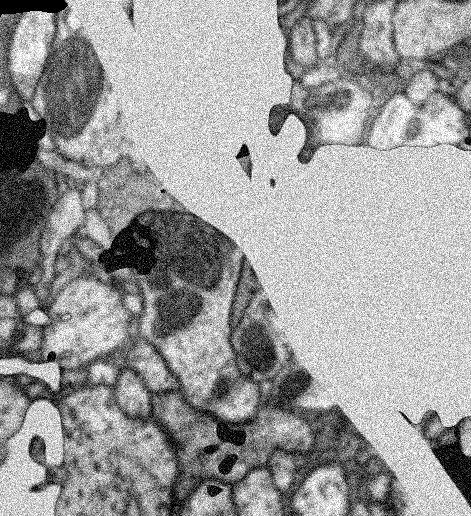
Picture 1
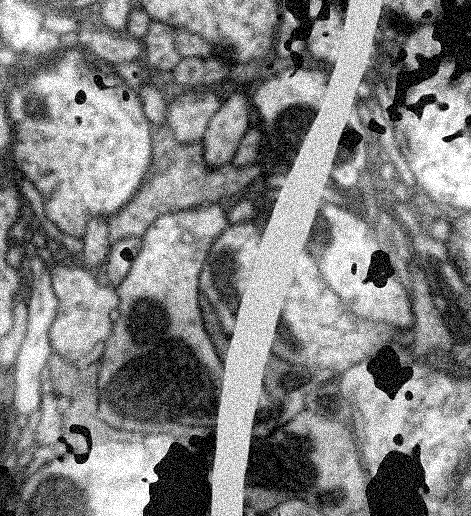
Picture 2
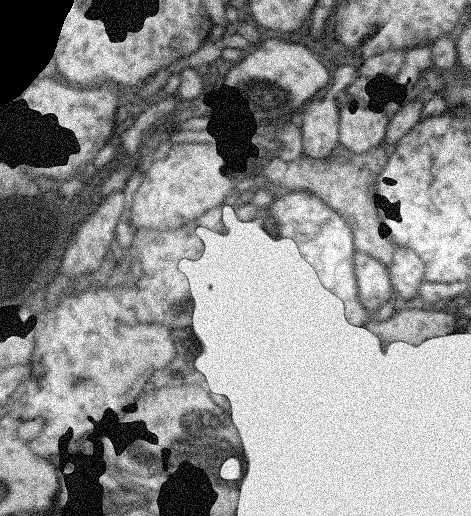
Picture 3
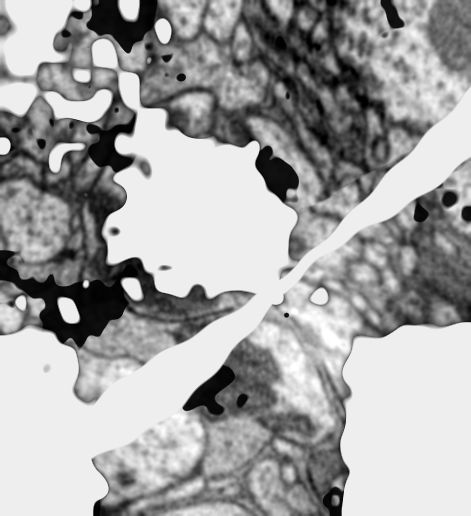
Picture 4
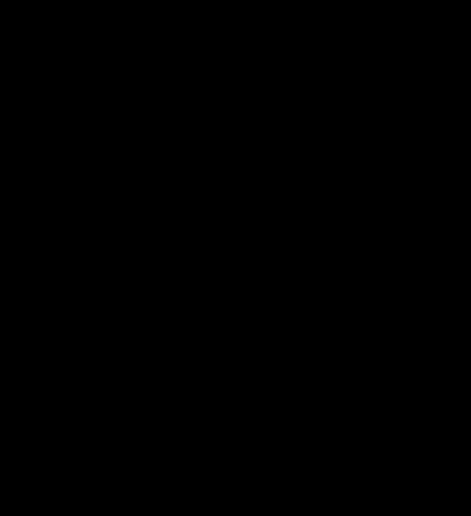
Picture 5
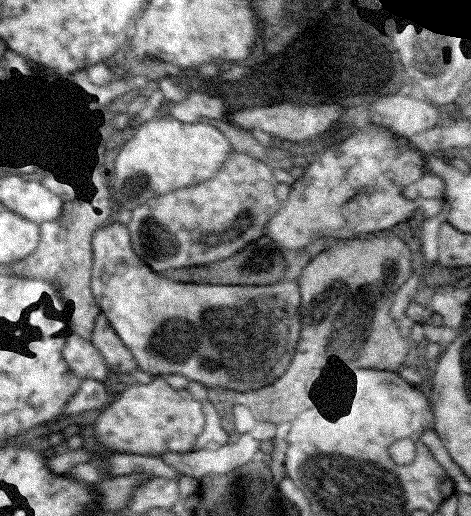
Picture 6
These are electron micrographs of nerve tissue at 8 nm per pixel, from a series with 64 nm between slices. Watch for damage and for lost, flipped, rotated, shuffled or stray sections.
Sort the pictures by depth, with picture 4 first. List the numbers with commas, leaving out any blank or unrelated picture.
4, 1, 6, 3, 2

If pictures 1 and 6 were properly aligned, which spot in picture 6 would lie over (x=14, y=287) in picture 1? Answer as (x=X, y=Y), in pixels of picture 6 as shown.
(x=186, y=491)

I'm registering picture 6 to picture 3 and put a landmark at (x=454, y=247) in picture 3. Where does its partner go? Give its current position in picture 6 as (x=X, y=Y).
(x=30, y=384)

